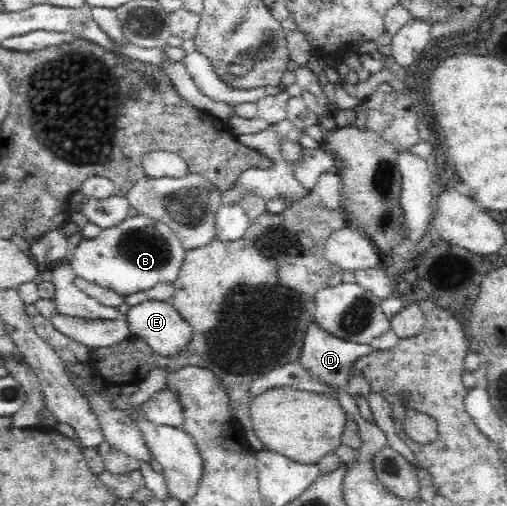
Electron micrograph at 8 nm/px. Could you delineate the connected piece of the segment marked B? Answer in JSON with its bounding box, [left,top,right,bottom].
[70,214,185,296]

